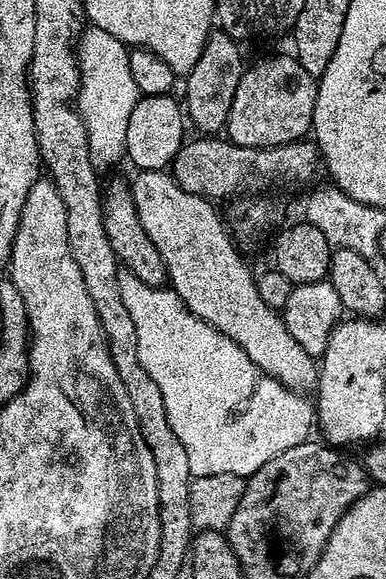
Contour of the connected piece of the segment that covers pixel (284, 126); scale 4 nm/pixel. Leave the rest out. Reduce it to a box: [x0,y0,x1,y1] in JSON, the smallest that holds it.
[225,54,319,149]

